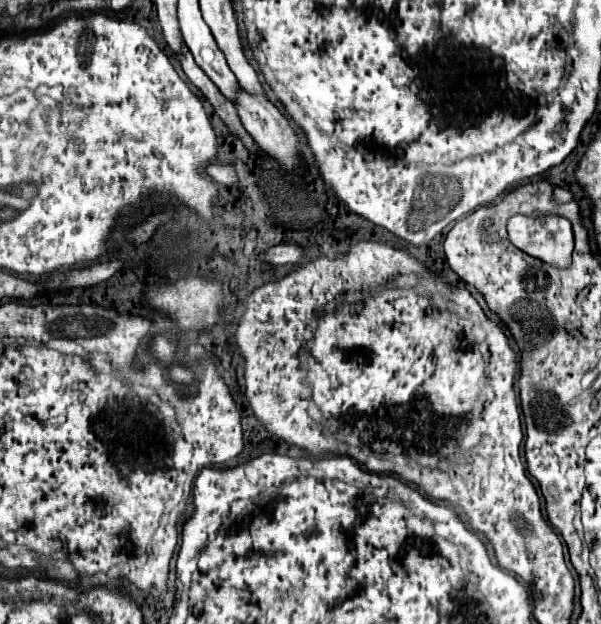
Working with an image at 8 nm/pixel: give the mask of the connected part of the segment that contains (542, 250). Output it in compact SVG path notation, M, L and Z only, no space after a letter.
M516 214L508 220L510 242L534 258L552 266L568 266L574 250L572 226L564 217L528 218Z

